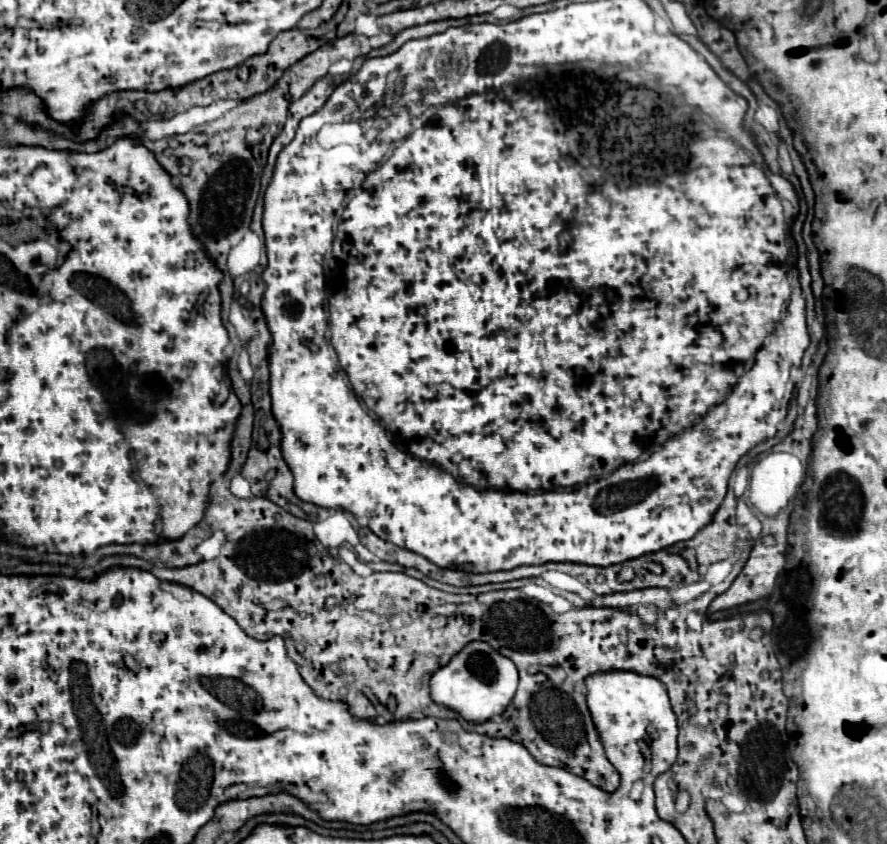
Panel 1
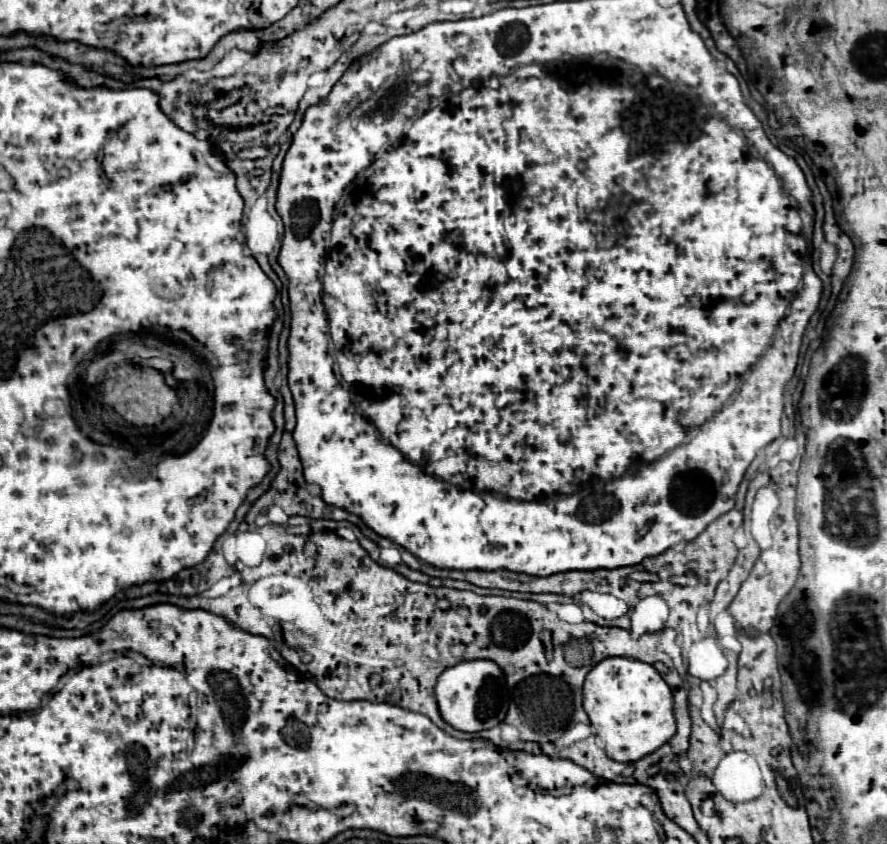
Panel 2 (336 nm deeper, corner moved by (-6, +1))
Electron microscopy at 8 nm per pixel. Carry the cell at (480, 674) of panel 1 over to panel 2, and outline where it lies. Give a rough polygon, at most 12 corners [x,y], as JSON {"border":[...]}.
{"border":[[460,661],[436,683],[440,715],[484,731],[508,713],[504,671]]}

